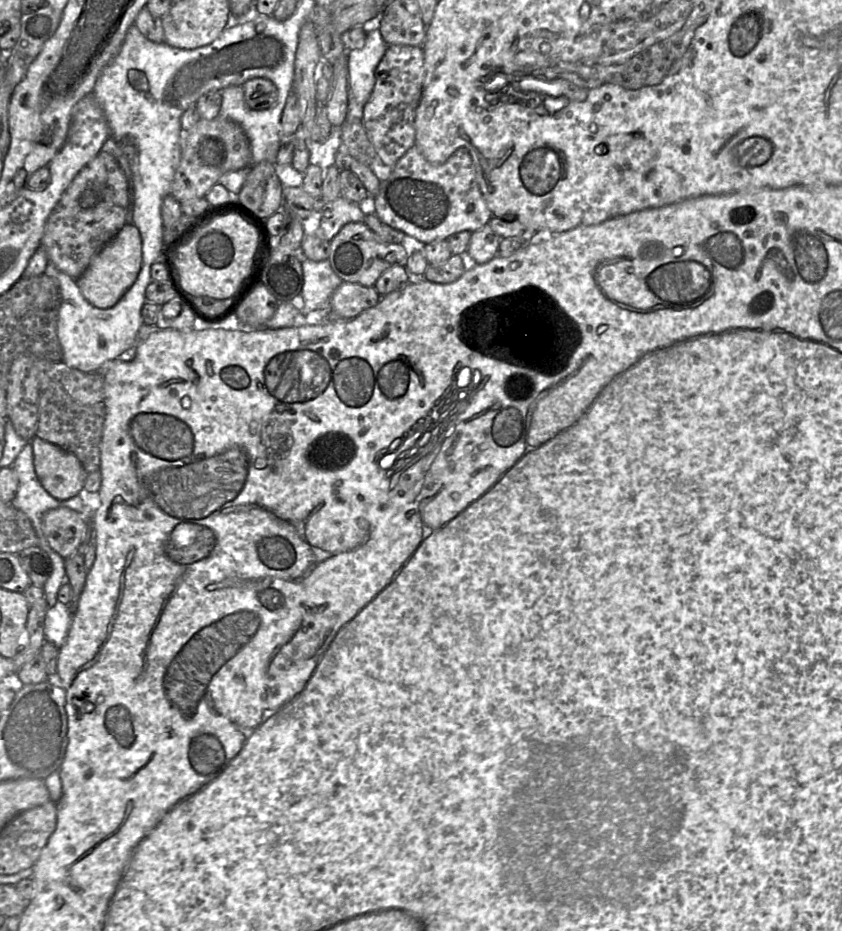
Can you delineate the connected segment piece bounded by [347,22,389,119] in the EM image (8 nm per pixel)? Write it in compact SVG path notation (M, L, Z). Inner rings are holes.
M376 22L367 27L365 45L360 49L352 49L347 53L348 61L348 112L350 116L363 119L363 107L369 100L375 86L375 71L384 56L388 44L384 41Z

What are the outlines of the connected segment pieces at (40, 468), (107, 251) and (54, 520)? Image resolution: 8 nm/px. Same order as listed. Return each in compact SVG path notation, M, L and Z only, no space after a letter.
M36 436L31 445L38 480L52 497L67 500L83 490L88 473L74 454Z
M126 223L118 234L92 259L77 285L93 306L107 309L115 306L136 281L142 266L142 239L134 223Z
M59 507L42 516L42 530L50 545L64 559L70 557L85 540L90 525L81 513Z

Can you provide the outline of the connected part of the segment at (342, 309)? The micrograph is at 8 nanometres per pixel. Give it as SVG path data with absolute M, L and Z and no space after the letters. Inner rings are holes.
M342 281L330 298L328 313L336 319L352 319L377 305L381 298L373 286Z

